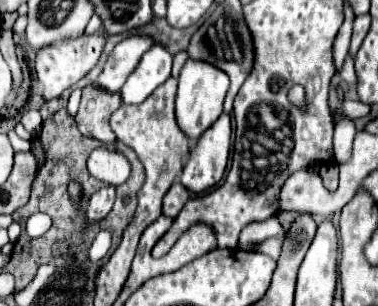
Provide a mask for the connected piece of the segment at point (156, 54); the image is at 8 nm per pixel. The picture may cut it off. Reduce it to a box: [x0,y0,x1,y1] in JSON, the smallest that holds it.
[120,45,172,105]

